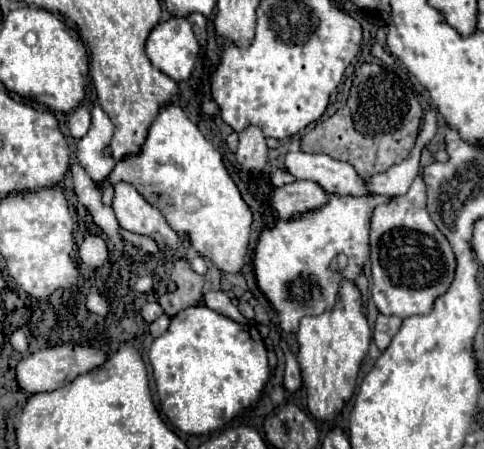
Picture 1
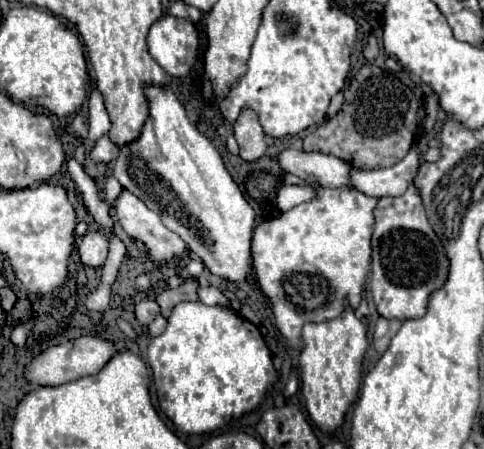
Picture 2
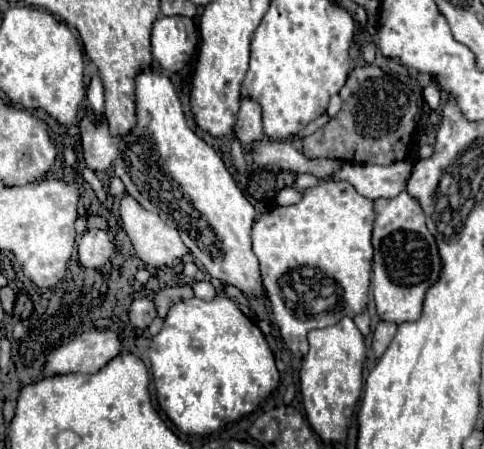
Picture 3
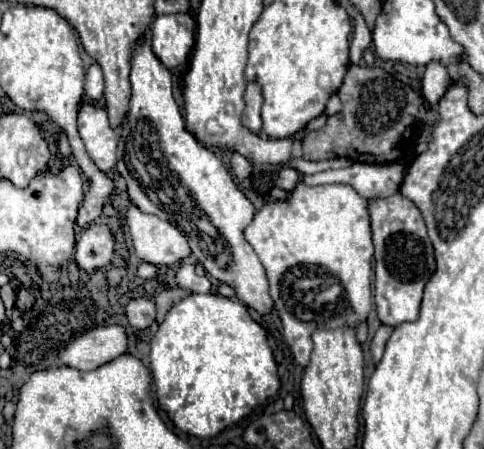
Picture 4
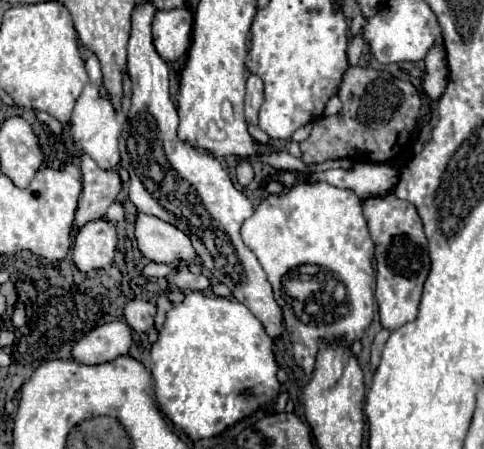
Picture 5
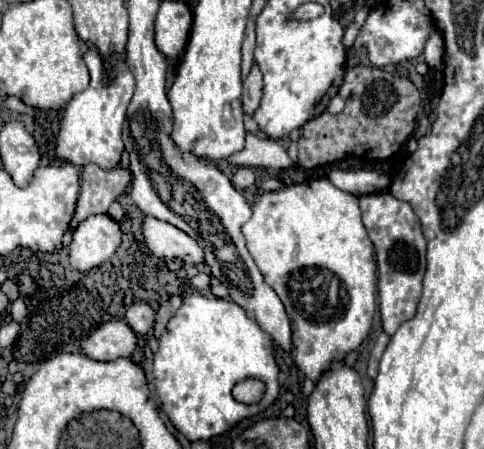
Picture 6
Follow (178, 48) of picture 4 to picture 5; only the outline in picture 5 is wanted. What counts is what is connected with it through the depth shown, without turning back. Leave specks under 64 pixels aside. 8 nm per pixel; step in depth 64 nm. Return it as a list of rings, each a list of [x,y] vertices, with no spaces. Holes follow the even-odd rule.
[[[186,8],[156,12],[152,20],[154,48],[166,62],[180,60],[192,42],[194,18]]]

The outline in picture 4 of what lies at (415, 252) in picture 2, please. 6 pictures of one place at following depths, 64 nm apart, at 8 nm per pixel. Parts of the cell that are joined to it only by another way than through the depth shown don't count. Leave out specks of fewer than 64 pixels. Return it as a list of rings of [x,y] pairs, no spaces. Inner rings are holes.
[[[394,194],[388,198],[370,200],[370,218],[372,218],[372,242],[376,248],[376,266],[374,266],[374,302],[376,312],[382,324],[400,326],[402,322],[418,320],[422,292],[426,282],[436,270],[434,248],[426,234],[424,218],[418,206]]]

